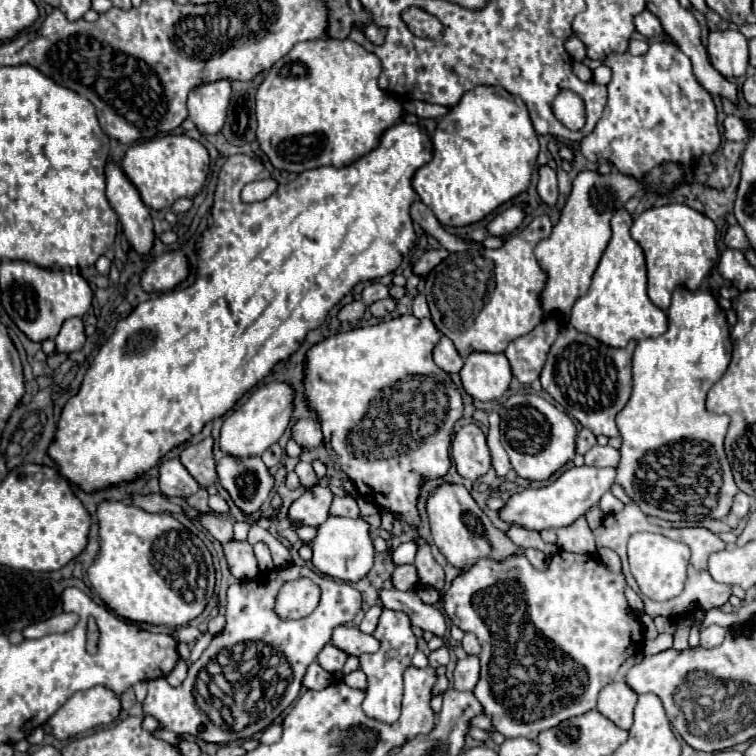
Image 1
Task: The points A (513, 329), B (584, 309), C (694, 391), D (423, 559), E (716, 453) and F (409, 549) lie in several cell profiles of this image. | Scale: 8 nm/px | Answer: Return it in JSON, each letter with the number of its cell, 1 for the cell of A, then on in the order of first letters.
{"A":1,"B":2,"C":3,"D":4,"E":3,"F":5}

